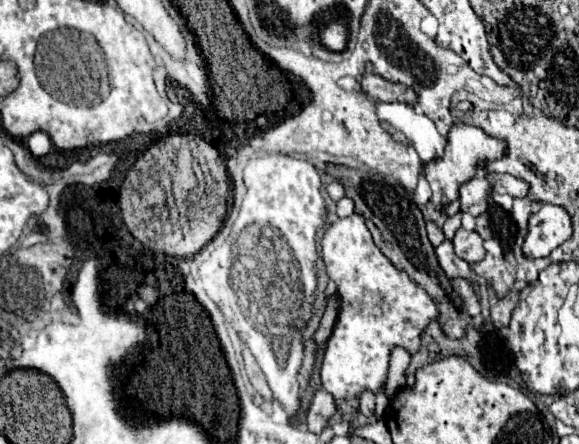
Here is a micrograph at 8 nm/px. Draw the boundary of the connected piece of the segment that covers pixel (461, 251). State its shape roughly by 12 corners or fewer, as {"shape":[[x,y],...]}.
{"shape":[[474,230],[456,232],[454,252],[470,264],[486,254],[484,240]]}

